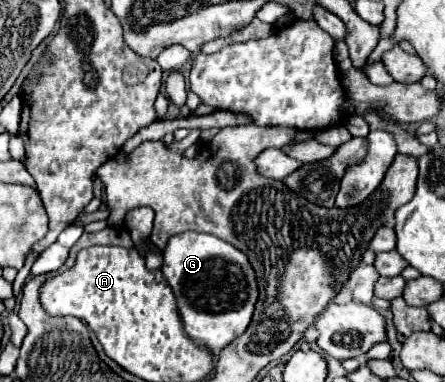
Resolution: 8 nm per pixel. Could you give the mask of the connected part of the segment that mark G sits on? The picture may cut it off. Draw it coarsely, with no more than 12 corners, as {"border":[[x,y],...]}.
{"border":[[207,233],[163,249],[187,335],[213,353],[251,323],[255,271]]}

